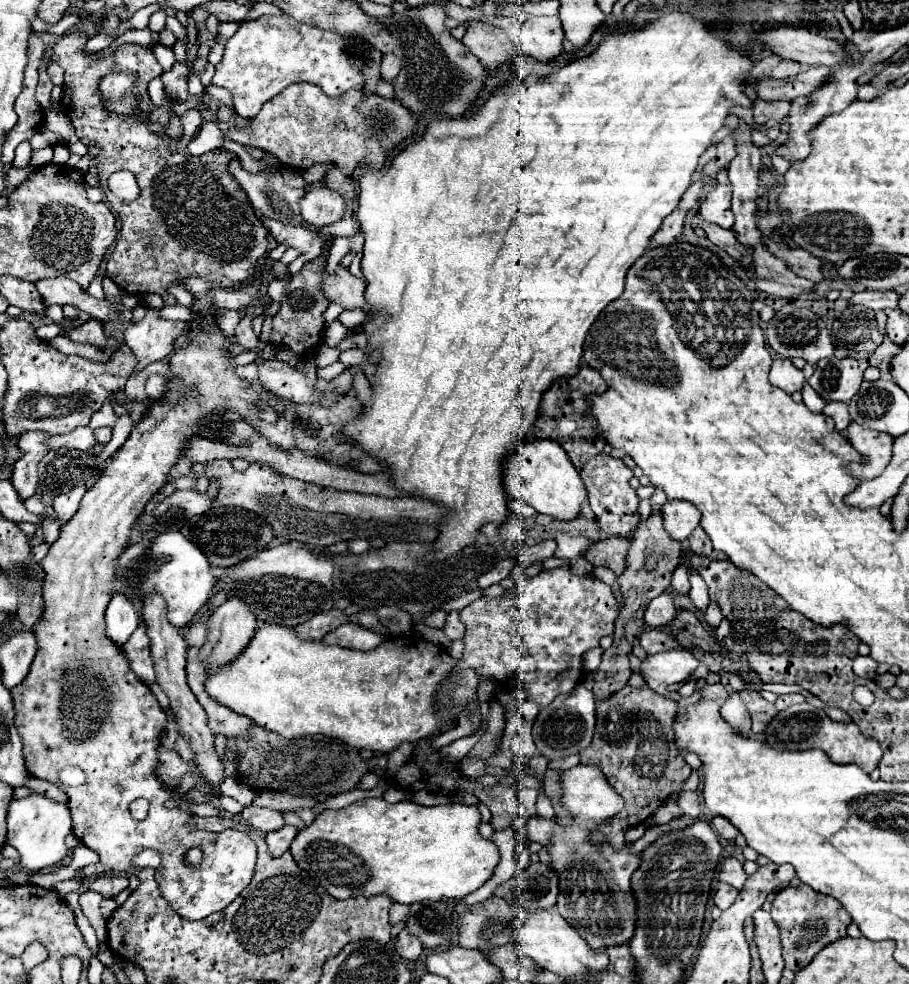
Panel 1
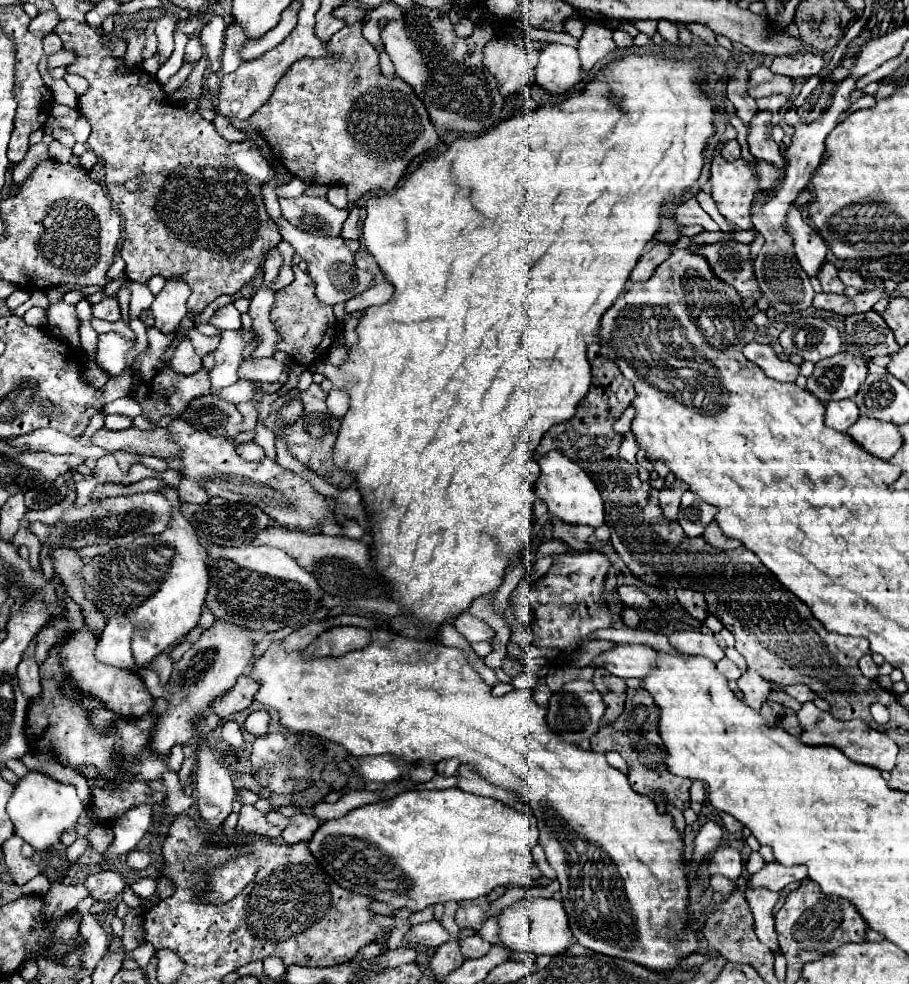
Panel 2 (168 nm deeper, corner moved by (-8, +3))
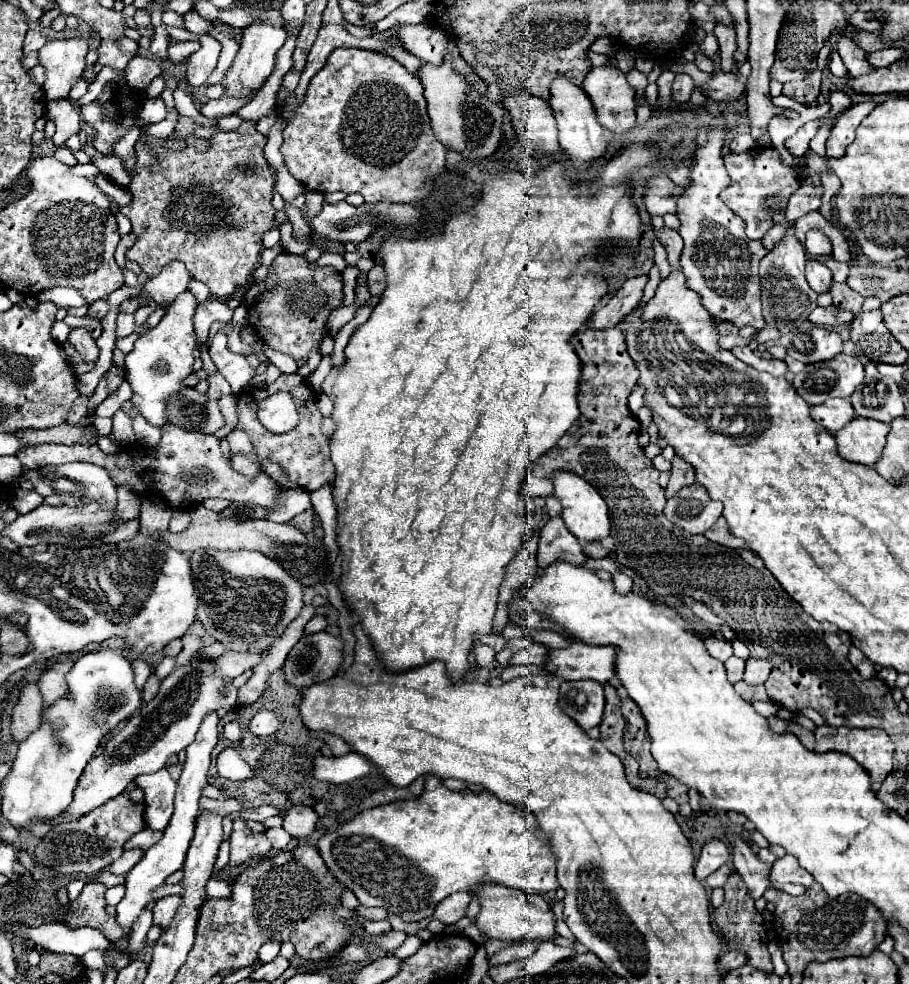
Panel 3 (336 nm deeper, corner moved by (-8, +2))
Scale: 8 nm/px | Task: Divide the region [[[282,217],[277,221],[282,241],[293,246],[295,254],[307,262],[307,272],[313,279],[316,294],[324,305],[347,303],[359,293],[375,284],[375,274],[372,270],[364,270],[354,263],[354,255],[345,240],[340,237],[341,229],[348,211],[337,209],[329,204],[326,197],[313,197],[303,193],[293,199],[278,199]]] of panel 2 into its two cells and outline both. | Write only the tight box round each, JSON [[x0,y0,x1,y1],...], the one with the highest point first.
[[278,193,348,236],[277,217,375,305]]

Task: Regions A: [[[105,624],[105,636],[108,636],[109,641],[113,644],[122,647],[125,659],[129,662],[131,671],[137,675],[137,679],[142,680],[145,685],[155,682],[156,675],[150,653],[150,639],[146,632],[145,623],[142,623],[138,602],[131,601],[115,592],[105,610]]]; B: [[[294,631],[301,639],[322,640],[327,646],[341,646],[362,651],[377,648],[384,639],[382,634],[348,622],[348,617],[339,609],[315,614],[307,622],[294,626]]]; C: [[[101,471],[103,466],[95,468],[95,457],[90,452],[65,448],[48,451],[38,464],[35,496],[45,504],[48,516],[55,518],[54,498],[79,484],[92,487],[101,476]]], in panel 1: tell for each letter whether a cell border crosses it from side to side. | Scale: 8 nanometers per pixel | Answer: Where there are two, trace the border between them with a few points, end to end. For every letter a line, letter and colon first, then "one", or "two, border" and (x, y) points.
A: two, border (142, 623), (130, 634), (122, 646)
B: two, border (347, 622), (329, 631), (322, 639)
C: one

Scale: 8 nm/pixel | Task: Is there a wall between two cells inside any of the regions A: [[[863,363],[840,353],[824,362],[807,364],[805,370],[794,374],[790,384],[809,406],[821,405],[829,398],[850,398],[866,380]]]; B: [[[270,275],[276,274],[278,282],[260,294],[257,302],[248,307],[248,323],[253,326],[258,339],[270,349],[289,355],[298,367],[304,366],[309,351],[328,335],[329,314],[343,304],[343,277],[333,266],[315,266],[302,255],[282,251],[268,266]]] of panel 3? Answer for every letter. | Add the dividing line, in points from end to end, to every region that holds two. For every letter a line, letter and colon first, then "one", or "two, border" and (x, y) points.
A: one
B: one

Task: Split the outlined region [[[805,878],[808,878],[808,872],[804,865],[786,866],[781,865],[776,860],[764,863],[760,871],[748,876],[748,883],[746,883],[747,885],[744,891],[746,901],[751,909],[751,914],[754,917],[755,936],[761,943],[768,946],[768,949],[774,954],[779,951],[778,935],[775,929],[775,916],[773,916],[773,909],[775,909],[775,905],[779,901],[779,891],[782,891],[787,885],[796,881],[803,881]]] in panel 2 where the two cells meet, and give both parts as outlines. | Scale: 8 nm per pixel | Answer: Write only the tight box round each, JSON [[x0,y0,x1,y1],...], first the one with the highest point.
[[746,860,808,892],[744,888,779,954]]

